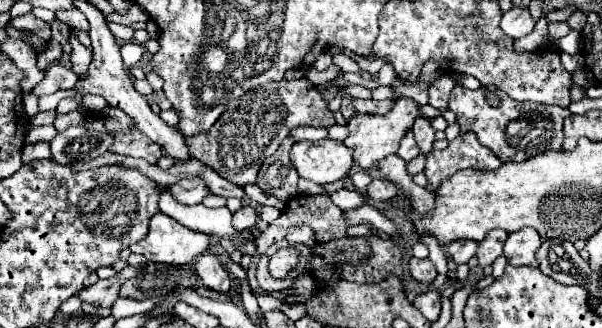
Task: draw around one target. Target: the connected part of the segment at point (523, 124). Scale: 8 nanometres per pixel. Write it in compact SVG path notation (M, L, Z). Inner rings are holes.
M457 86L449 100L449 110L457 114L461 132L475 132L479 142L495 152L501 162L523 162L547 150L561 150L563 146L563 120L571 114L569 108L545 104L521 104L509 98L499 88L469 90Z

